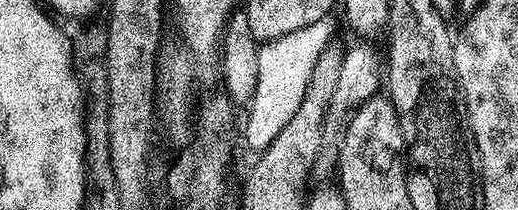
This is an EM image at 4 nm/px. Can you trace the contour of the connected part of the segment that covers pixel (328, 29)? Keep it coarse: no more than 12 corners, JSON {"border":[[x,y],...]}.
{"border":[[328,16],[262,43],[247,137],[255,152],[301,107],[336,33]]}

